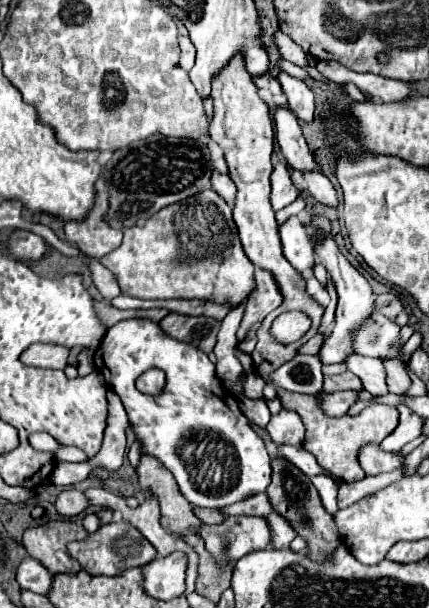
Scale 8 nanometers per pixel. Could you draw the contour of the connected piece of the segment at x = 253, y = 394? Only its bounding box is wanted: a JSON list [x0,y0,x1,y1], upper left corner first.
[244,371,264,399]

